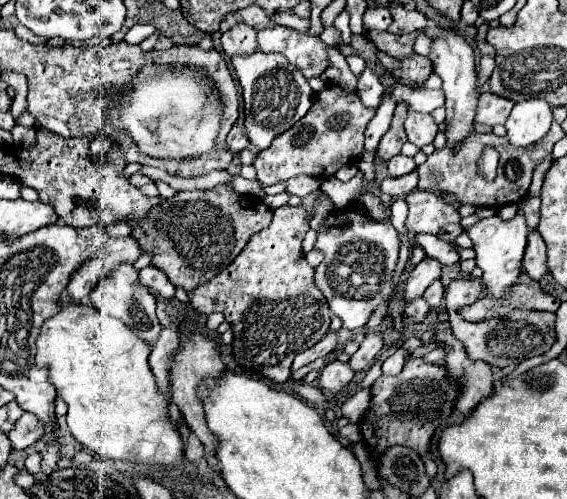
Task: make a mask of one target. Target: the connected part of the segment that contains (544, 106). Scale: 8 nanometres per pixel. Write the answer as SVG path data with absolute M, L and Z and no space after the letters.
M533 98L517 102L505 122L507 138L513 146L531 146L549 132L551 122L551 106L545 100Z

